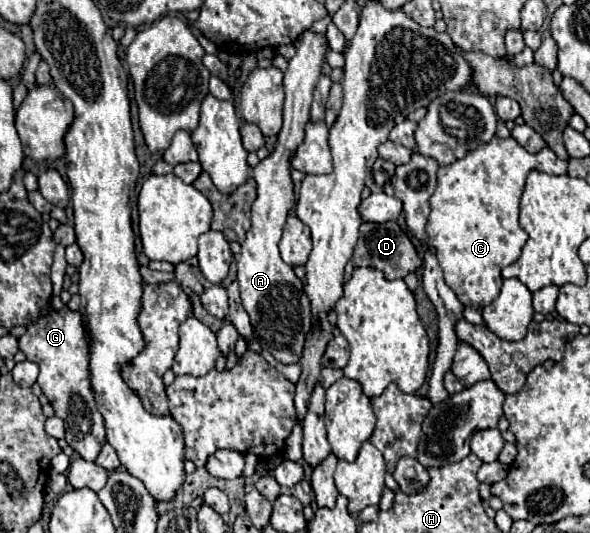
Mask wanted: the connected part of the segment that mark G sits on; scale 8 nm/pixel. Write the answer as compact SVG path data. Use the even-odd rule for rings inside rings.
M68 307L58 311L50 309L44 317L38 317L26 327L26 333L20 337L20 351L28 361L40 367L38 385L54 407L56 417L64 419L68 445L86 461L94 461L102 449L102 443L106 441L106 433L104 417L100 415L92 395L88 375L88 333L82 313L70 311Z

